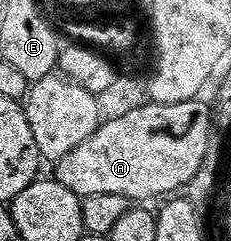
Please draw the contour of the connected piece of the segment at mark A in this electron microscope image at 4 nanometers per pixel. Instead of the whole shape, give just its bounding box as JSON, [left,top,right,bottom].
[53,101,213,201]

